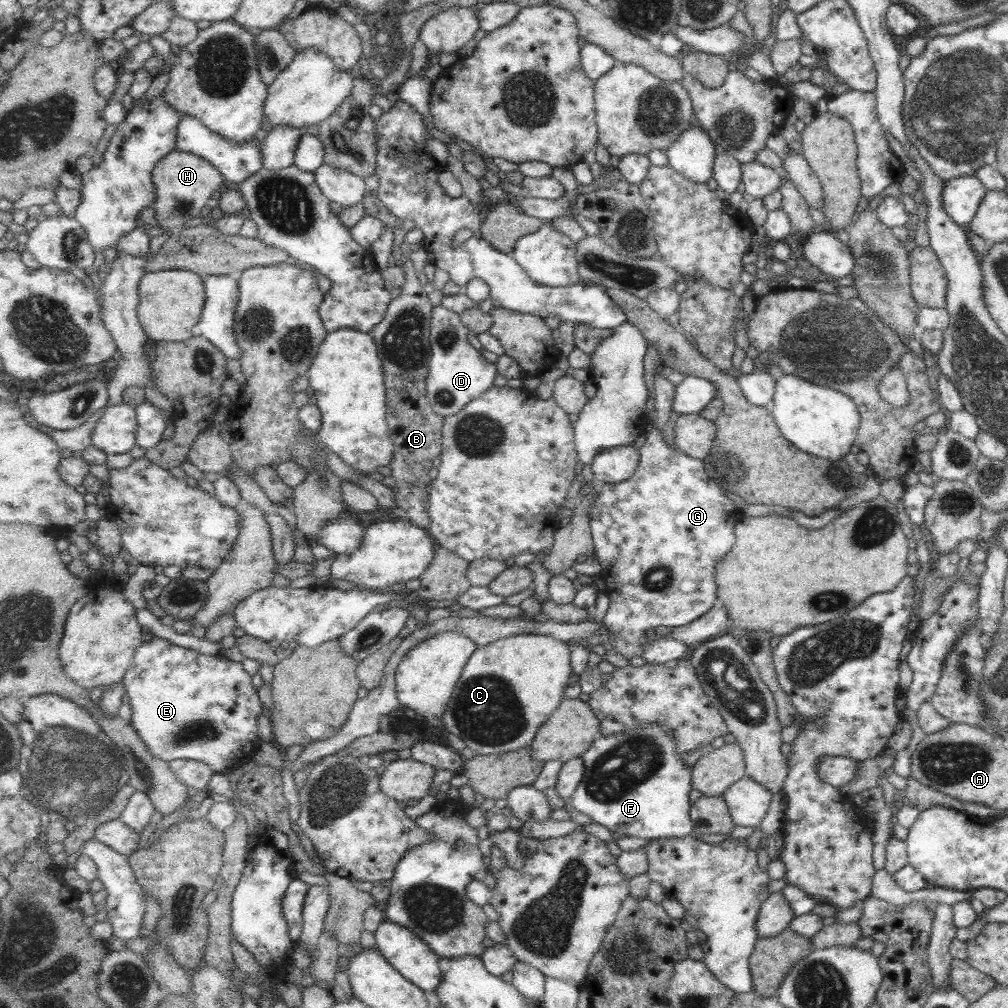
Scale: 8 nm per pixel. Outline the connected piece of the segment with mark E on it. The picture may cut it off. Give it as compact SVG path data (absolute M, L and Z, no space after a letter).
M153 636L137 648L132 667L124 677L124 685L130 699L133 726L149 745L153 755L169 762L181 759L200 760L210 764L214 771L227 773L235 768L251 767L253 756L261 742L257 736L257 718L267 712L259 701L257 690L253 689L251 679L243 662L229 660L223 654L207 655Z

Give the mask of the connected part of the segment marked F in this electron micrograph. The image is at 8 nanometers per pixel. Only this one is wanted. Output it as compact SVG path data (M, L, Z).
M641 723L641 726L637 727L637 730L629 733L617 733L615 735L601 736L592 744L591 748L585 752L583 756L585 763L585 776L581 781L581 784L577 787L575 794L570 800L571 806L576 810L589 816L593 822L599 823L606 827L610 832L615 832L617 835L635 836L639 838L649 839L661 839L661 838L673 838L673 836L689 836L693 835L696 829L696 824L693 823L691 816L691 808L694 800L691 800L691 792L693 792L693 768L694 766L687 766L687 760L684 756L677 751L677 741L675 741L675 735L671 735L661 723Z

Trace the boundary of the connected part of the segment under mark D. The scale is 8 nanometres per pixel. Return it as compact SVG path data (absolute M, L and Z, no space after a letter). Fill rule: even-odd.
M442 304L433 307L428 400L432 410L441 417L447 418L462 412L473 400L485 395L497 378L497 364L489 362L481 351L476 350L469 342L469 330L470 328L461 320L460 313Z

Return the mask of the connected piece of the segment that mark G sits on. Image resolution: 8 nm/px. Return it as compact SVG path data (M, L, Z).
M649 421L648 428L646 429L646 441L640 448L640 467L631 479L617 484L601 483L598 482L599 493L597 500L594 501L593 508L590 512L590 530L595 544L596 558L602 566L599 572L600 578L606 584L606 592L610 599L609 608L603 618L603 623L613 634L613 649L623 656L627 661L635 656L643 657L645 648L649 644L649 638L652 636L654 628L659 626L679 627L685 626L705 614L705 611L710 610L715 604L716 590L715 582L713 582L713 574L715 574L715 564L723 558L723 554L727 554L735 542L733 536L733 524L741 520L741 512L735 508L735 504L725 494L725 489L720 484L707 484L711 482L709 476L705 473L705 464L702 460L689 457L687 454L682 453L677 447L673 448L671 444L667 444L663 432L658 430L655 421Z

